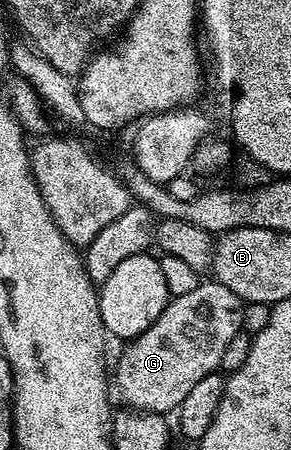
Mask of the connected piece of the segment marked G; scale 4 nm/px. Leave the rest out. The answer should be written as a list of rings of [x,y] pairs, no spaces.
[[[200,281],[193,292],[177,296],[168,301],[166,308],[157,316],[154,324],[136,338],[130,339],[119,358],[119,367],[114,367],[113,378],[119,381],[119,394],[127,401],[126,405],[136,412],[161,414],[164,416],[178,411],[181,400],[189,396],[190,390],[205,380],[205,376],[216,373],[221,367],[221,356],[233,336],[243,330],[243,307],[245,303],[219,281]]]

